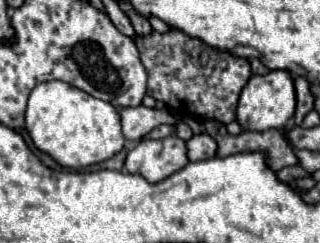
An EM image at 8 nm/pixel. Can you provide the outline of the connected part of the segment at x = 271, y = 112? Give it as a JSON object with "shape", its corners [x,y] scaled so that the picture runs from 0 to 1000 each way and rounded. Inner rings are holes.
{"shape":[[[859,288],[828,313],[784,313],[766,346],[747,436],[741,436],[741,502],[759,535],[891,535],[897,502],[916,486],[922,444],[922,379],[916,379],[916,321],[891,288]]]}

